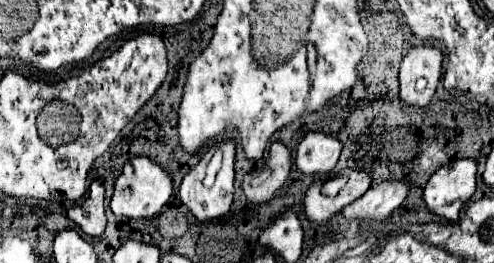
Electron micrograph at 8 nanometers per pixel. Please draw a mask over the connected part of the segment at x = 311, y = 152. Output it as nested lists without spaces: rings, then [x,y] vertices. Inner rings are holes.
[[[308,133],[296,149],[296,167],[304,175],[328,175],[340,157],[340,141],[324,133]]]

